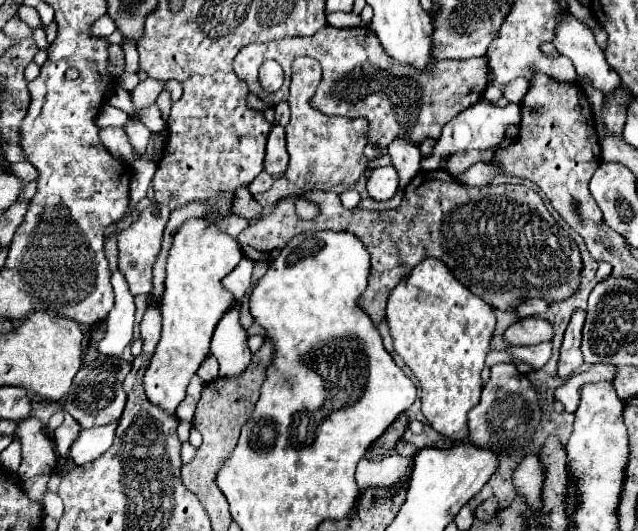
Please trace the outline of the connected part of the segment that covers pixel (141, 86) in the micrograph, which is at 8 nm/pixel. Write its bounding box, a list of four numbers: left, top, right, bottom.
[130,79,166,109]

